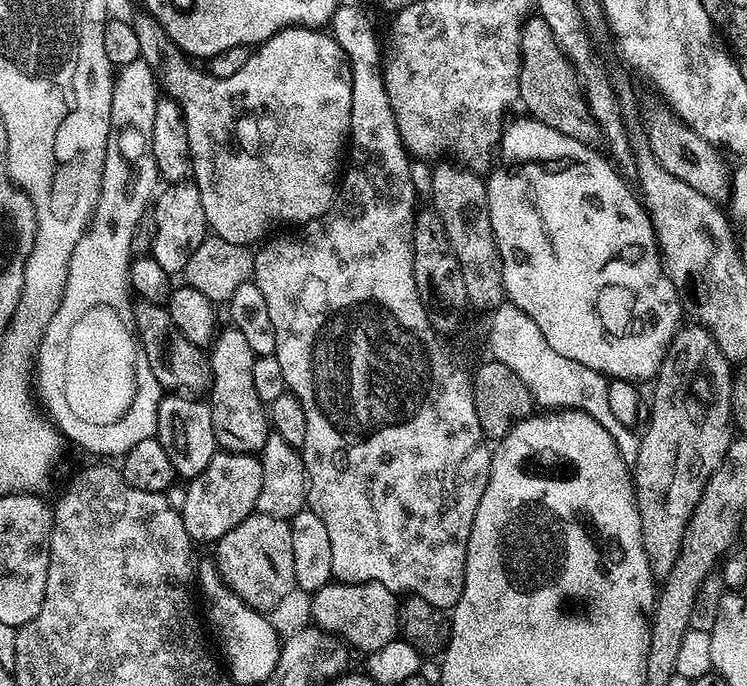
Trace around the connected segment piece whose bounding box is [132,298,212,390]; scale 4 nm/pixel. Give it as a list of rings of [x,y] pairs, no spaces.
[[[143,298],[137,299],[132,304],[132,321],[136,327],[136,338],[140,341],[140,349],[146,354],[146,362],[150,362],[150,371],[154,373],[154,378],[158,378],[161,389],[207,389],[211,385],[212,365],[205,349],[182,338],[164,304],[155,304]]]

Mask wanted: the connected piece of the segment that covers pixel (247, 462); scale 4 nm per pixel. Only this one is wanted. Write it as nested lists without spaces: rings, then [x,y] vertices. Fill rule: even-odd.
[[[217,450],[214,458],[210,458],[210,466],[206,466],[202,474],[191,477],[187,484],[182,515],[188,535],[196,542],[219,542],[227,532],[234,530],[234,526],[238,526],[238,522],[256,512],[258,494],[262,494],[262,466],[259,455]]]

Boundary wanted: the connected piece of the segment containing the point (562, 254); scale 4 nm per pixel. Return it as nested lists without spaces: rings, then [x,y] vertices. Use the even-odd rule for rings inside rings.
[[[521,115],[521,120],[509,119],[504,125],[498,145],[499,155],[504,156],[556,156],[556,168],[547,168],[544,164],[520,164],[517,168],[500,168],[491,177],[487,177],[488,205],[490,206],[490,226],[494,230],[494,242],[498,246],[498,254],[502,258],[502,278],[504,279],[504,295],[518,310],[522,310],[530,318],[534,318],[534,326],[542,330],[542,338],[550,342],[550,350],[558,350],[562,358],[570,358],[574,362],[582,362],[582,366],[590,366],[590,370],[602,372],[612,380],[629,382],[651,381],[668,353],[674,334],[682,326],[682,296],[675,288],[674,282],[665,271],[661,249],[657,243],[656,229],[653,227],[649,211],[635,191],[628,189],[628,184],[619,176],[621,173],[614,167],[607,155],[599,156],[589,145],[573,136],[562,134],[531,116]]]

